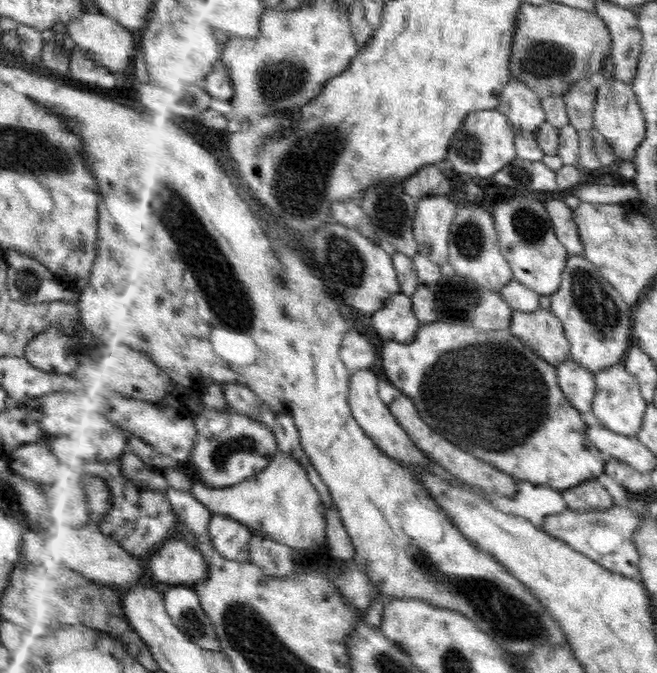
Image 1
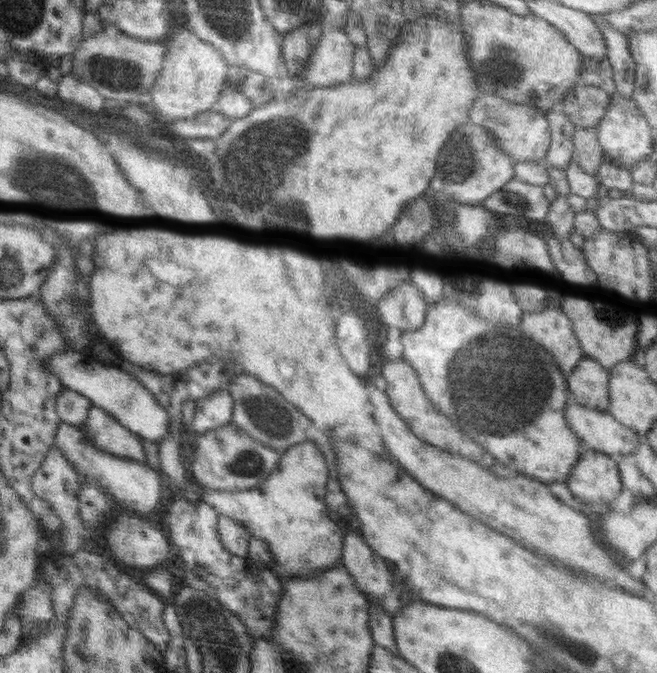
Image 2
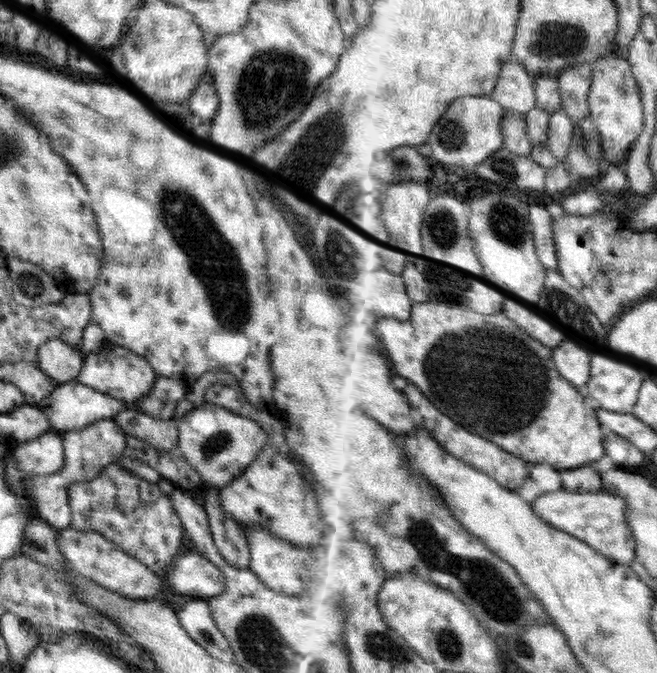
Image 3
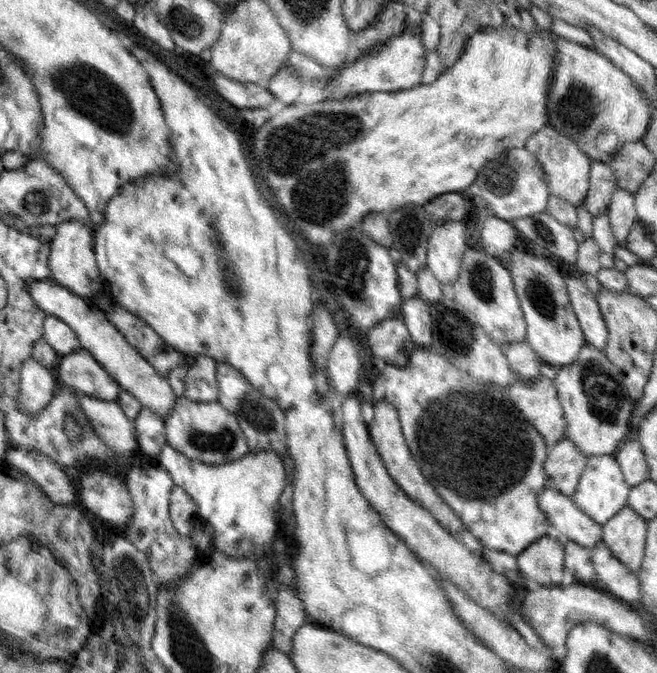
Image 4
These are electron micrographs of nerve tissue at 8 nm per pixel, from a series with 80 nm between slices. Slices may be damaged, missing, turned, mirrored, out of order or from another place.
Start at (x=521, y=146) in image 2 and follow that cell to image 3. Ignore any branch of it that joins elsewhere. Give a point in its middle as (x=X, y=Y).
(x=514, y=89)

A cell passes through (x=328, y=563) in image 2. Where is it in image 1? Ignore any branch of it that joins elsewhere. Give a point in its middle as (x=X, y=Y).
(x=279, y=500)

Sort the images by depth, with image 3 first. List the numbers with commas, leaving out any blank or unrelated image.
3, 1, 4, 2

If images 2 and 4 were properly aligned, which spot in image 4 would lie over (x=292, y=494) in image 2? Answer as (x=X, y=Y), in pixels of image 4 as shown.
(x=252, y=491)

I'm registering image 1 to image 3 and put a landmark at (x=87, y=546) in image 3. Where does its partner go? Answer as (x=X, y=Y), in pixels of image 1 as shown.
(x=80, y=539)

